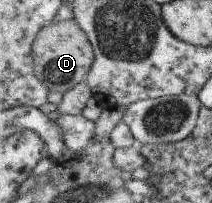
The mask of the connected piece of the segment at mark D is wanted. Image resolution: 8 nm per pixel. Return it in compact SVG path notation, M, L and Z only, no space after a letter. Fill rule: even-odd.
M75 18L63 21L56 19L47 24L33 39L33 43L35 75L51 92L64 95L66 91L88 80L94 67L94 45Z

